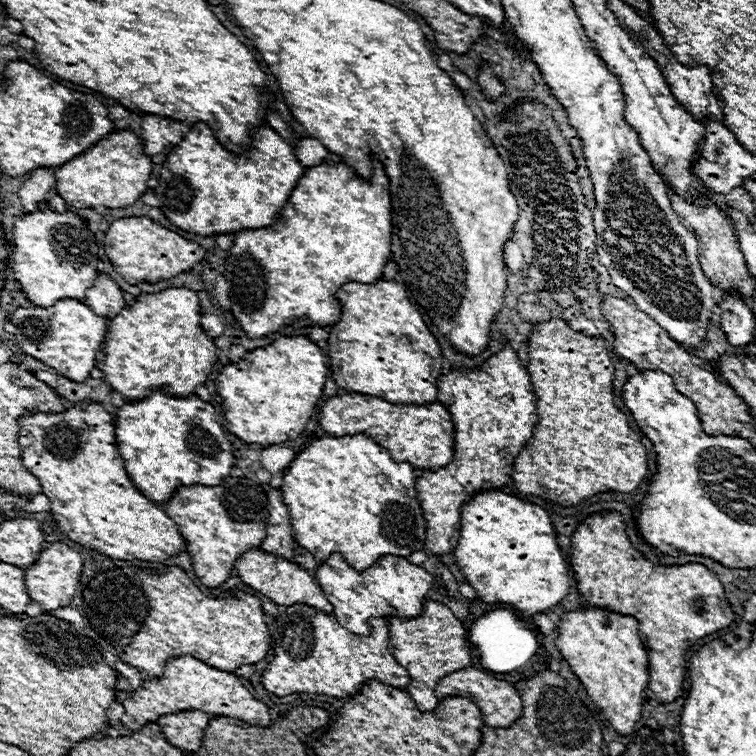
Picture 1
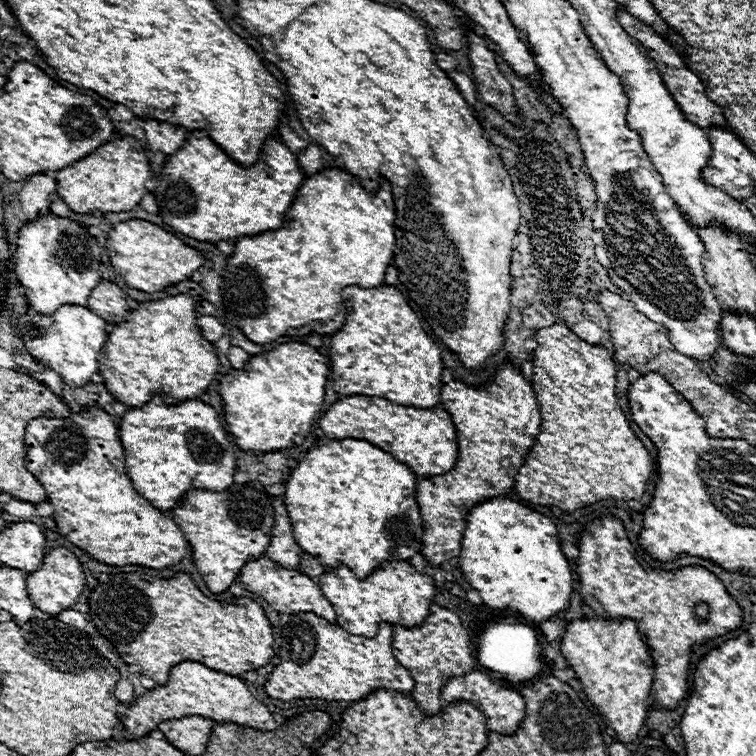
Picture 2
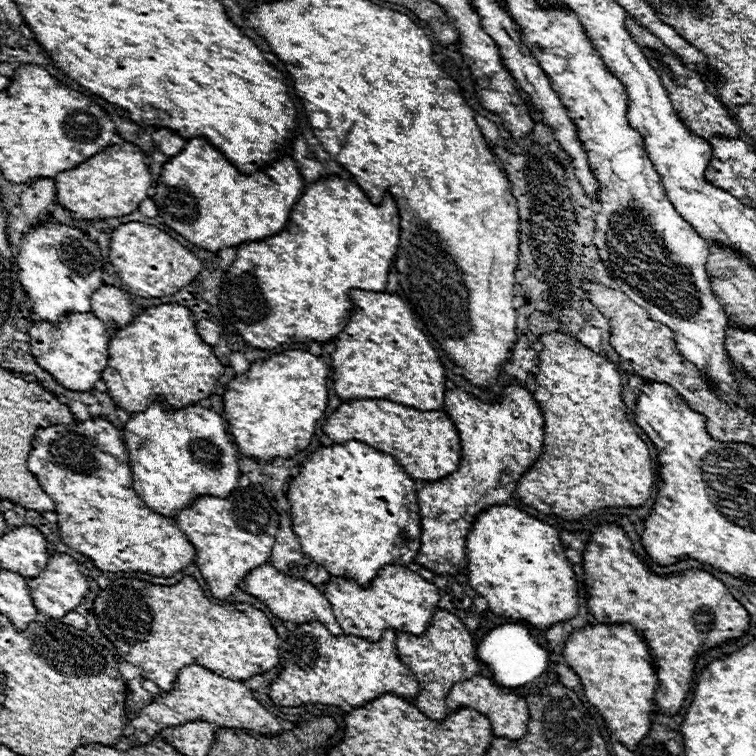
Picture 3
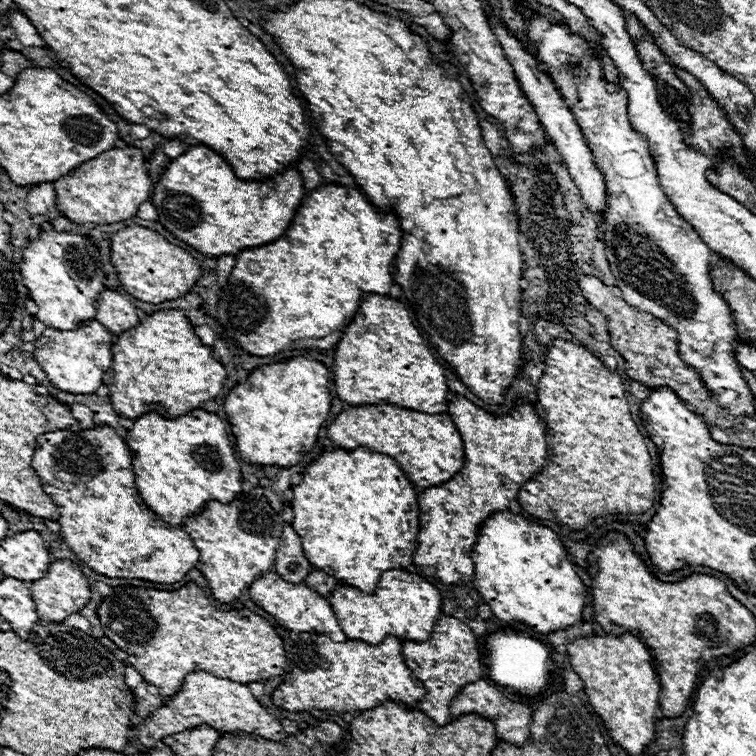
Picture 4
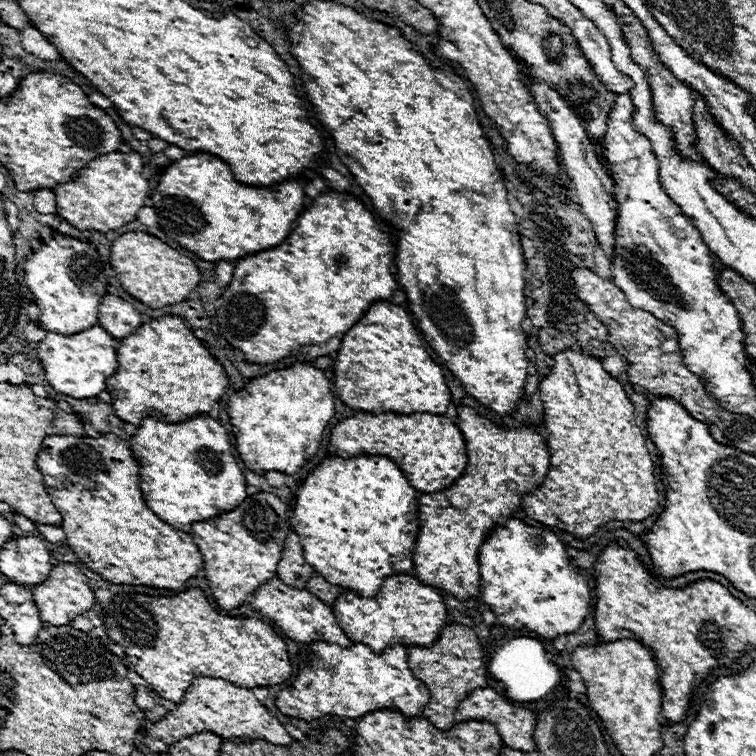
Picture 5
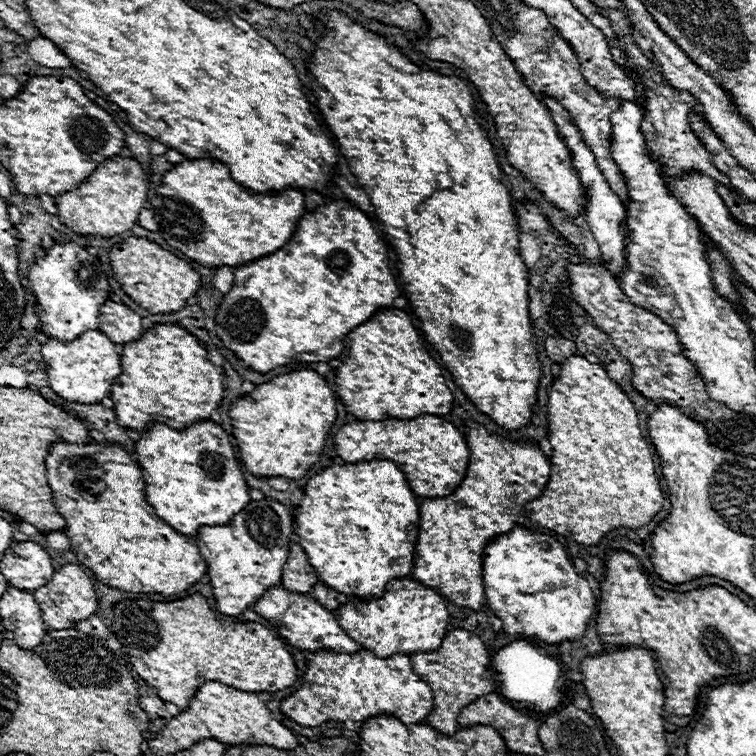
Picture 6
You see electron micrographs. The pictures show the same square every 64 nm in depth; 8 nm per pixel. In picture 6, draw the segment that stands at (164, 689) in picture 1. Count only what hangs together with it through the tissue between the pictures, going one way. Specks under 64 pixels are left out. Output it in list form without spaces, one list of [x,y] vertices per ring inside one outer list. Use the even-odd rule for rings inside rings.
[[[204,682],[202,688],[196,690],[190,706],[180,714],[172,716],[172,720],[156,734],[156,738],[166,744],[166,752],[174,754],[176,750],[188,748],[190,744],[202,738],[214,738],[222,744],[268,744],[280,750],[292,750],[298,746],[298,740],[292,730],[288,730],[280,720],[272,716],[266,704],[252,692],[242,692],[230,688],[222,682]]]

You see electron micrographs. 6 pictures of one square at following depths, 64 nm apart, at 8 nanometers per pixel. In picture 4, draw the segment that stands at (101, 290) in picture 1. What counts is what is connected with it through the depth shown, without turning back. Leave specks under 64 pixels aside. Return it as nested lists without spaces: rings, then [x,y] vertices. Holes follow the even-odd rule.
[[[102,290],[96,298],[96,320],[104,324],[112,334],[122,334],[138,324],[138,314],[132,302],[128,302],[116,290]]]

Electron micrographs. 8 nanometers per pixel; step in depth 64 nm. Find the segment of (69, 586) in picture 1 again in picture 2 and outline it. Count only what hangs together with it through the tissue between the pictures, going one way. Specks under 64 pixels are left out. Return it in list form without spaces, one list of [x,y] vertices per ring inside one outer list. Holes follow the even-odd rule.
[[[62,546],[50,548],[38,572],[36,570],[30,572],[26,578],[26,588],[28,588],[32,604],[50,616],[54,616],[60,610],[72,608],[72,604],[78,602],[78,596],[84,590],[84,586],[86,586],[86,580],[84,580],[80,560],[68,548],[62,548]]]

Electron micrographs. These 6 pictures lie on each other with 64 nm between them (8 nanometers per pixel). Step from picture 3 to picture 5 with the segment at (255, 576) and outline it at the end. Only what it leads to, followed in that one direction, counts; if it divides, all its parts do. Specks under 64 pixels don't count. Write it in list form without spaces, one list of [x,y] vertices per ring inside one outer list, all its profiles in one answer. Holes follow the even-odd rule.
[[[272,578],[270,582],[264,582],[254,594],[252,594],[252,604],[258,612],[268,616],[276,626],[280,626],[286,636],[298,642],[312,642],[312,640],[326,640],[330,644],[338,646],[350,646],[352,640],[340,630],[332,608],[326,606],[324,602],[318,602],[314,594],[310,594],[306,588],[292,588],[284,586],[280,578]]]

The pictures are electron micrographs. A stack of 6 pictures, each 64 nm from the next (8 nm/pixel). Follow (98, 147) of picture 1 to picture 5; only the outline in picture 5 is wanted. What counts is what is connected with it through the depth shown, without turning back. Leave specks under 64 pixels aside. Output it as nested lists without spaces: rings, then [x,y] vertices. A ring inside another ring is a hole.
[[[134,150],[130,152],[110,152],[110,154],[104,154],[104,156],[98,156],[94,158],[92,162],[88,162],[86,168],[82,168],[76,178],[72,178],[70,182],[64,182],[64,184],[58,184],[54,188],[56,192],[56,212],[62,220],[70,222],[72,226],[80,228],[80,230],[98,230],[98,232],[108,232],[108,230],[114,230],[114,228],[120,228],[128,222],[132,222],[138,214],[138,210],[144,206],[144,200],[148,196],[148,180],[142,176],[142,156]]]

